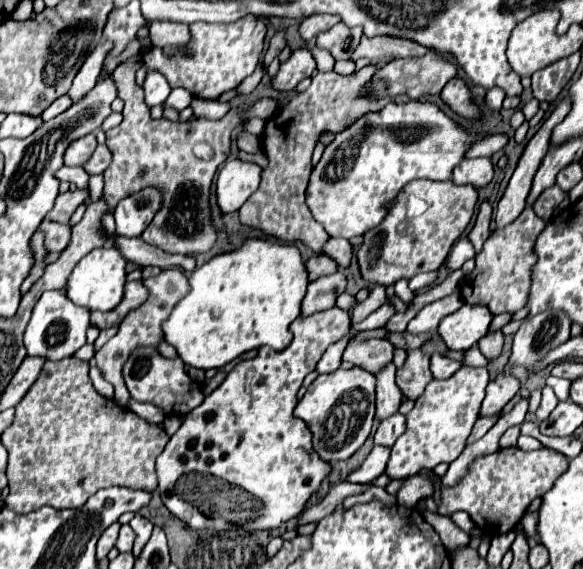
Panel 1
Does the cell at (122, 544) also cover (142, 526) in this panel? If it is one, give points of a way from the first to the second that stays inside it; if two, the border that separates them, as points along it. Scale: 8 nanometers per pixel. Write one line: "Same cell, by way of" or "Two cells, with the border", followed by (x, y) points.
Two cells, with the border (130, 523), (130, 526), (134, 529), (134, 532), (136, 532), (136, 546)

